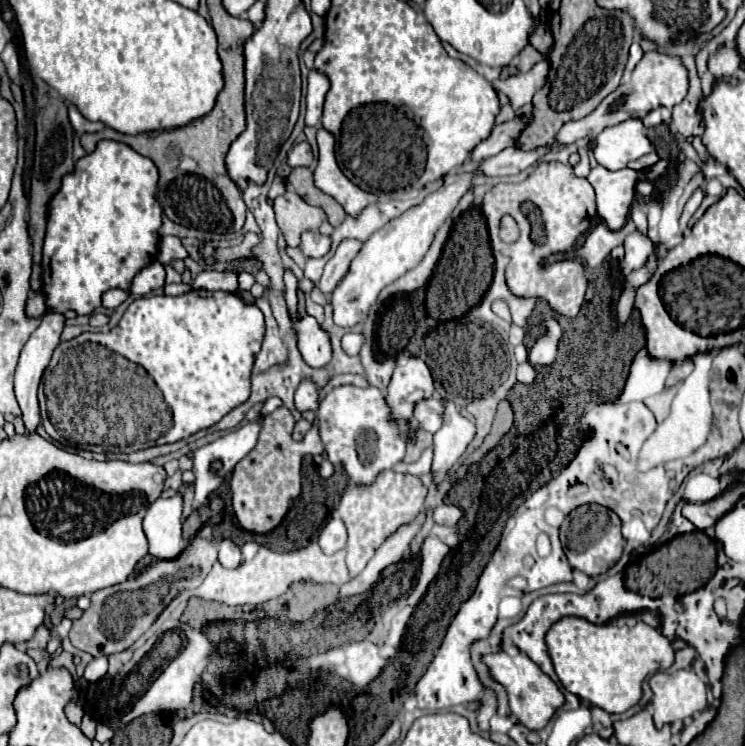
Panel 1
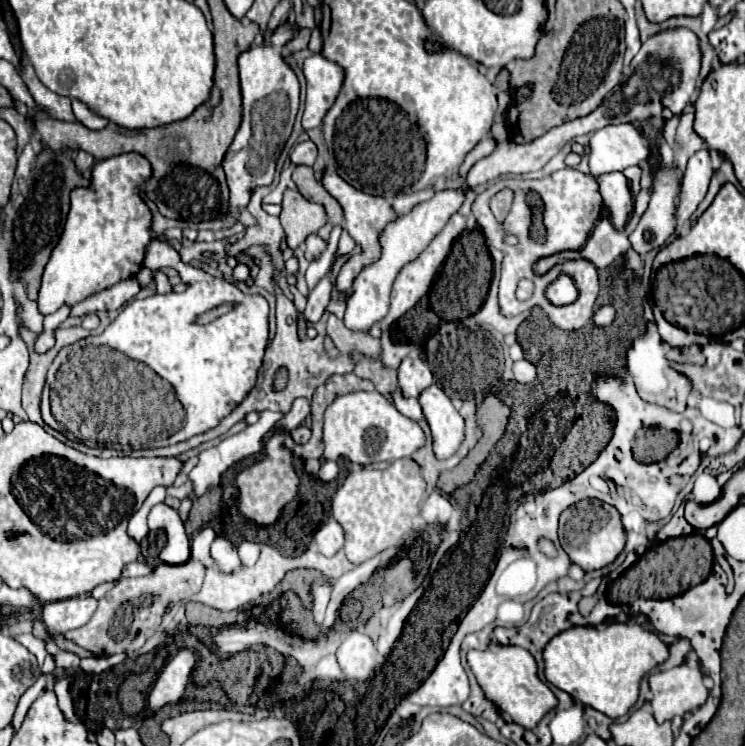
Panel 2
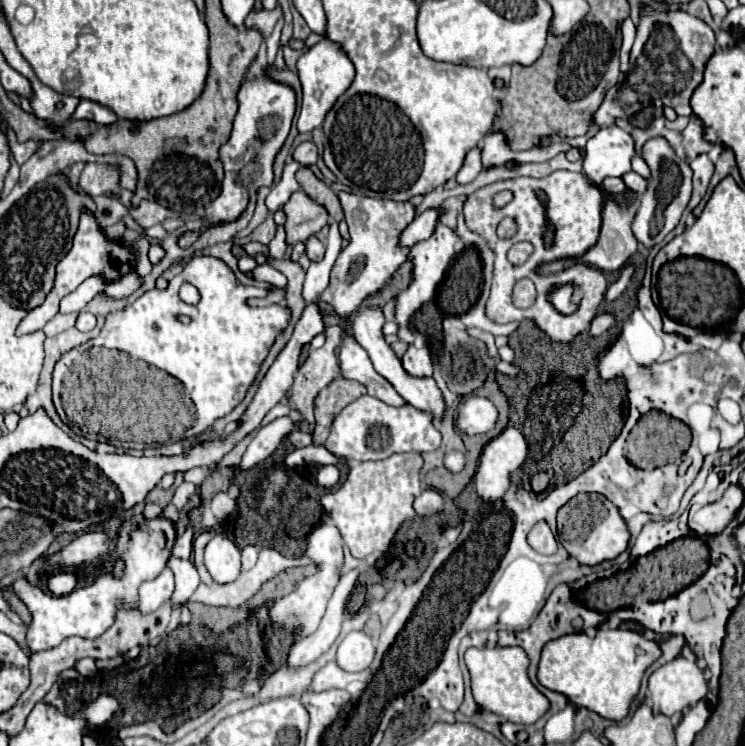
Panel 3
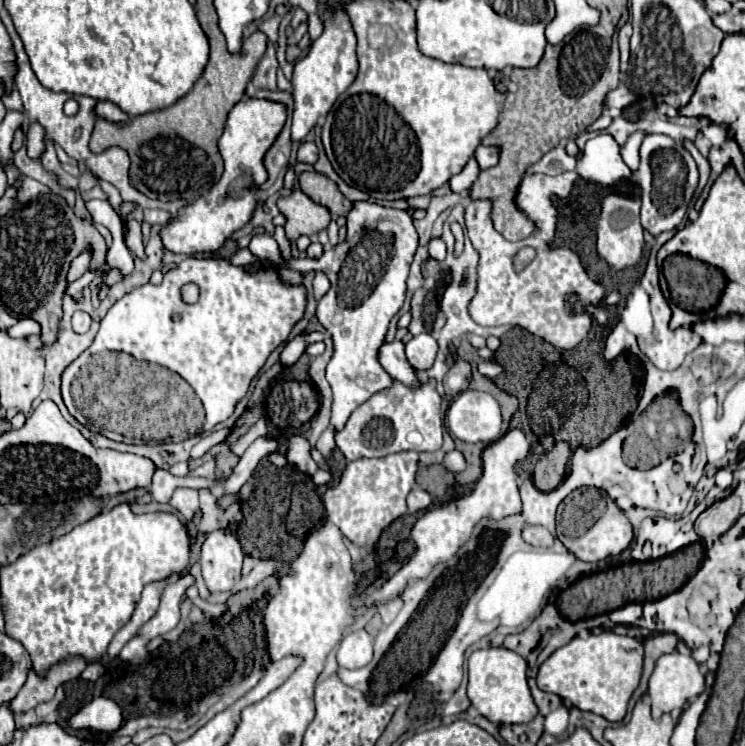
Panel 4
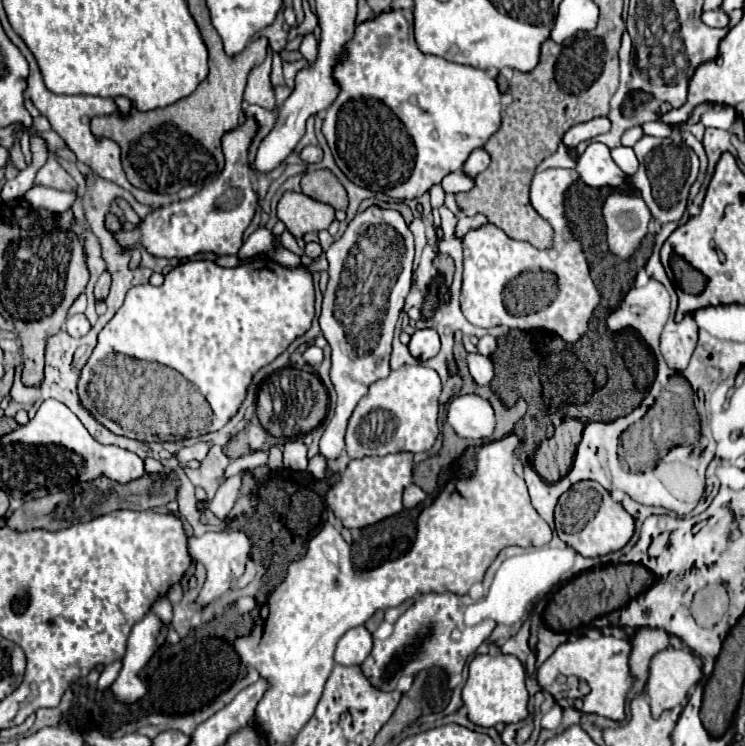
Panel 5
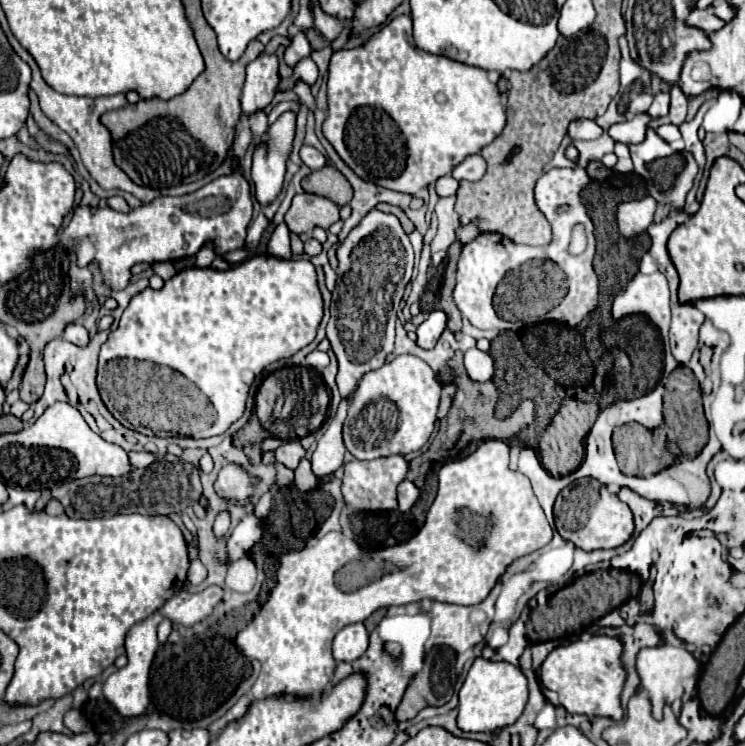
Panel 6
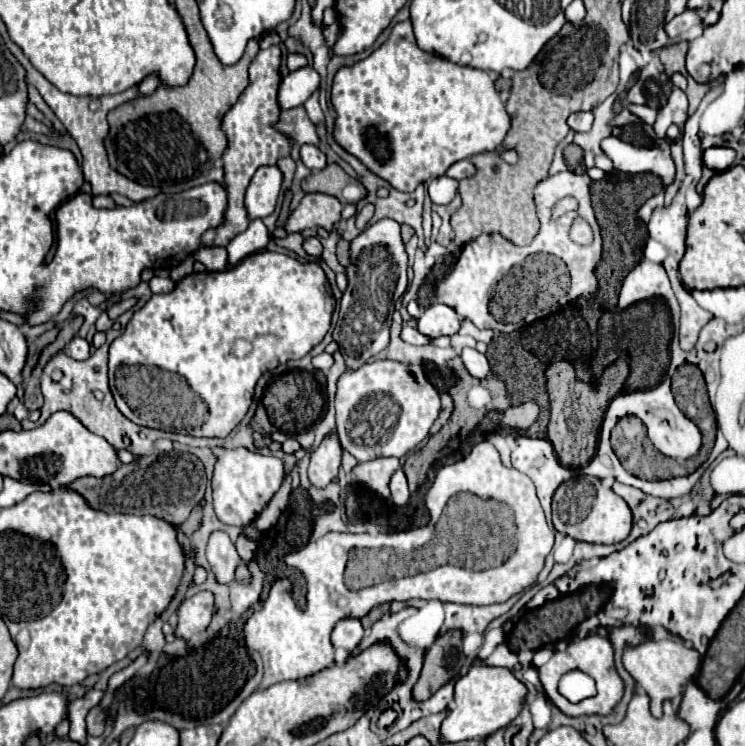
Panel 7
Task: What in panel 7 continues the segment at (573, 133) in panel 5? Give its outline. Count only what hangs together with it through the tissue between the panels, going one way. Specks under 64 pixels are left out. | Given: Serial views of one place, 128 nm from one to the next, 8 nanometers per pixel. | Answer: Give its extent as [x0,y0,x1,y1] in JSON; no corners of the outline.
[568,112,592,132]

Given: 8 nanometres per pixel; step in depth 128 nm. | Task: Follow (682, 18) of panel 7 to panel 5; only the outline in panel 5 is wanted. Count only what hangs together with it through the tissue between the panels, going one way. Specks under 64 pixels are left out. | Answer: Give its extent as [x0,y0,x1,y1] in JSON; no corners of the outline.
[702,10,728,28]

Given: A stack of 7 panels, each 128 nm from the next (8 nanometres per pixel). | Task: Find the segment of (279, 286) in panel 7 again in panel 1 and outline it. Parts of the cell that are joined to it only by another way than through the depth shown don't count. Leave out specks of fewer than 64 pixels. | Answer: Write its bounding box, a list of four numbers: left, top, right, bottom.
[90,290,264,442]

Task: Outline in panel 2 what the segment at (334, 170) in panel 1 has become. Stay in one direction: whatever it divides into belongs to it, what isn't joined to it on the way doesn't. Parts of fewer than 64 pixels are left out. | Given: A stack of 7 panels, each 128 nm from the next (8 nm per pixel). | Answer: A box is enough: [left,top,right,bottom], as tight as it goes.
[322,168,398,292]

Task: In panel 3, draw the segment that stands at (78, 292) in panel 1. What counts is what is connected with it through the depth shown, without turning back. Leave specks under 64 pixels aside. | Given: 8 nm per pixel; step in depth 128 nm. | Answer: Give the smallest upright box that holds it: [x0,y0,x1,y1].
[16,212,136,336]

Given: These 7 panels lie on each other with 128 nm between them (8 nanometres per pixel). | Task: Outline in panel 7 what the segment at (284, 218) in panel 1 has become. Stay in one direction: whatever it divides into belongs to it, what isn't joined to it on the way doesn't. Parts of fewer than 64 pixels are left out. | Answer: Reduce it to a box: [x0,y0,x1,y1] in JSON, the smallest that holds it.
[284,194,342,232]

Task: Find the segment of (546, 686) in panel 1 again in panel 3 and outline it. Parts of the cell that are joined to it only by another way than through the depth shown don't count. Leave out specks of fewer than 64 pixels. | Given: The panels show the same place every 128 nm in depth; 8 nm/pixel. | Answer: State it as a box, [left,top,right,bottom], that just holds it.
[466,646,548,724]

